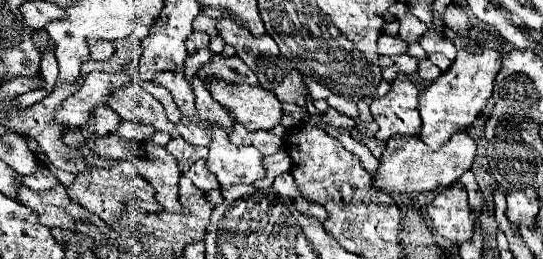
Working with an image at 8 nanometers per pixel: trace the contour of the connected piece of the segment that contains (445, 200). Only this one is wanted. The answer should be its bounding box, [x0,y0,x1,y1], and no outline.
[428,183,474,243]

